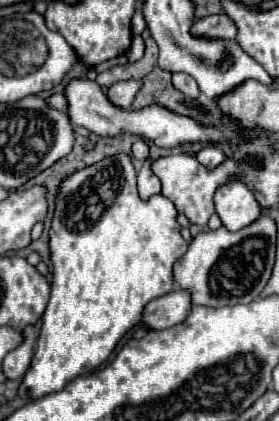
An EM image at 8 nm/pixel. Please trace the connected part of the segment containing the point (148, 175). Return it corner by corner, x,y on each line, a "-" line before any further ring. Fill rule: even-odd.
147,160
141,168
141,172
137,174
137,190
139,190
141,200
149,200
151,196
161,192
161,180
157,180
157,176
153,176
149,164
151,164
151,160

